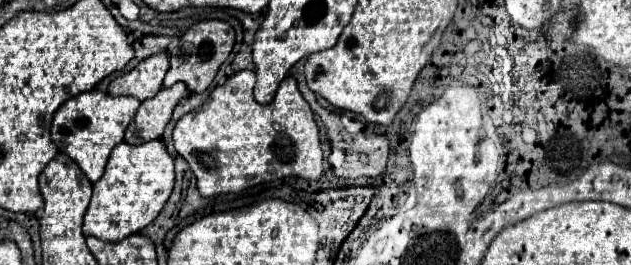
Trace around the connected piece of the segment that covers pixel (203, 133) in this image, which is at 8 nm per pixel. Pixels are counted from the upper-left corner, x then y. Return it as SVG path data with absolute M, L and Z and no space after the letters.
M239 71L235 77L227 79L225 85L215 87L207 103L181 117L173 129L175 151L195 173L201 197L241 193L249 187L291 175L319 179L323 173L319 129L295 79L285 77L281 81L271 105L259 105L253 99L254 82L254 71Z

